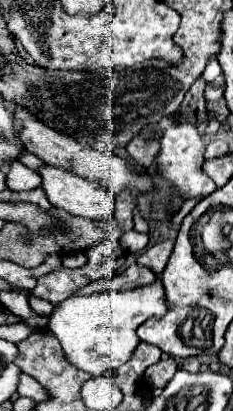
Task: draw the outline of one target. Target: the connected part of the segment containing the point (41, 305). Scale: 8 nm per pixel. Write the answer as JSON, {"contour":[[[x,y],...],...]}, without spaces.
{"contour":[[[30,296],[28,302],[30,302],[30,306],[32,306],[38,314],[42,314],[42,316],[48,316],[50,310],[54,310],[54,304],[52,304],[52,302],[42,300],[42,298],[38,298],[38,296]]]}

